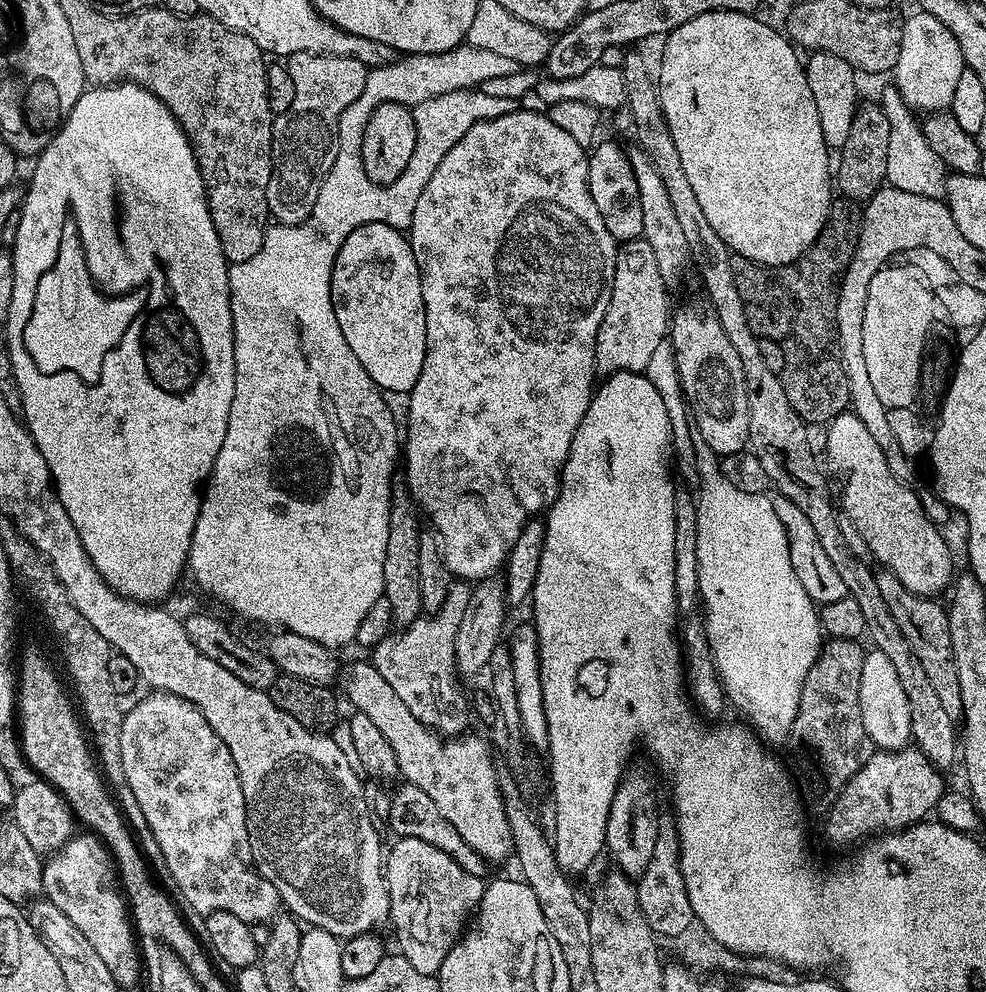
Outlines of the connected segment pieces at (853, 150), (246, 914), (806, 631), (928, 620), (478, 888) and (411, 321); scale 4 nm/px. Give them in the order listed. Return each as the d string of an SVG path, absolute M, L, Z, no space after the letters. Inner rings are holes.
M861 103L854 114L854 122L850 122L850 135L846 138L846 146L838 150L840 165L834 168L834 184L841 197L857 202L872 199L880 188L886 184L886 150L890 146L890 122L880 108L879 103Z
M152 690L147 694L149 696L142 697L132 709L128 708L124 712L121 736L121 770L125 772L127 791L130 796L132 792L133 798L136 799L136 804L140 807L140 812L144 815L144 820L148 823L148 828L152 831L157 846L160 847L161 858L164 859L164 864L168 867L173 882L180 887L180 892L184 895L182 897L183 903L188 904L194 911L201 914L226 910L250 925L271 921L281 911L280 895L278 890L274 890L270 881L256 869L256 864L252 861L252 851L246 830L246 802L242 798L242 782L238 782L238 770L234 766L234 758L230 758L230 750L226 746L226 742L222 742L222 738L218 738L218 734L214 734L210 722L206 722L204 713L188 700L159 690Z
M723 486L716 492L717 508L697 507L698 518L698 586L700 587L700 602L702 605L702 627L708 637L708 645L716 661L716 670L720 674L720 682L724 685L724 694L729 705L732 704L741 712L743 719L769 745L782 740L788 740L792 734L794 718L798 714L798 702L802 698L802 686L806 682L806 674L810 674L810 666L818 658L822 647L822 629L818 615L818 605L806 594L802 582L798 582L798 574L794 574L794 562L790 562L790 546L786 538L786 530L782 522L778 522L778 514L774 514L771 499L764 494L746 494L731 486Z
M887 570L877 571L876 581L882 599L886 606L890 606L890 614L894 614L894 622L898 622L898 630L906 634L918 662L922 662L926 674L930 677L934 691L938 693L938 698L942 698L946 714L950 714L954 722L959 721L963 704L959 694L958 674L955 673L955 663L952 661L947 607L943 603L940 605L939 599L919 596L914 594L914 590L906 590L906 586L902 586L902 582L898 582L898 578L894 578L894 574Z
M402 836L386 852L388 914L396 927L399 955L407 958L418 974L436 976L446 954L460 939L466 925L480 906L486 884L483 879L458 866L450 854L413 836Z
M368 223L354 229L336 256L332 268L331 294L335 318L348 349L370 374L376 387L390 394L410 392L425 361L426 314L420 267L417 266L411 243L405 235L384 223Z

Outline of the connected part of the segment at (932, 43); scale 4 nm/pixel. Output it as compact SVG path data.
M919 10L913 11L913 16L903 21L900 30L900 53L894 69L894 87L900 91L900 96L909 108L920 114L931 114L951 109L952 99L958 90L958 82L964 79L966 65L962 58L962 50L958 46L958 38L934 18L934 14L926 14Z

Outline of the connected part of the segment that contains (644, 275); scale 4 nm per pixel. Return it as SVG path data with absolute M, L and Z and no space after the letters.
M639 238L623 243L617 249L611 298L595 340L597 373L645 371L655 347L667 337L670 330L666 291L654 250L649 243Z

